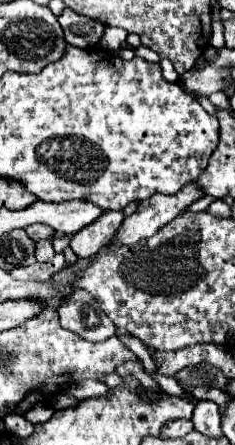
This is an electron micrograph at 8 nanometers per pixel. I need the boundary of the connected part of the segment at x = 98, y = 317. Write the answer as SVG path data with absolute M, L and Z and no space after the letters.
M75 291L59 309L61 325L87 341L103 341L115 335L115 325L99 309L99 303L87 291Z

